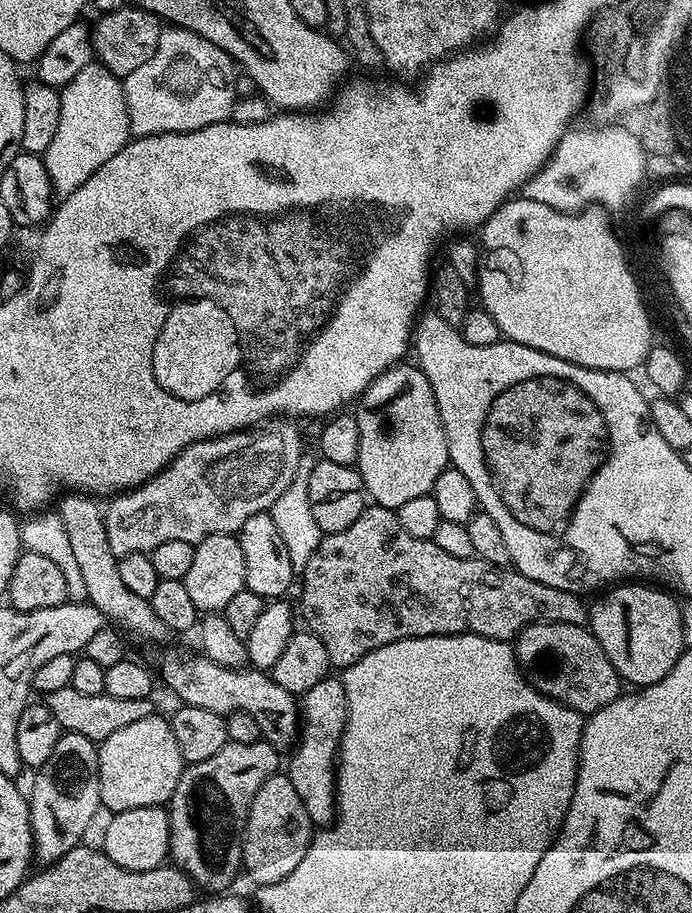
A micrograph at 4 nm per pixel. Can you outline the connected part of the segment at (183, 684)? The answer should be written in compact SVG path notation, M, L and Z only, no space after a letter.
M203 654L192 656L168 656L158 668L158 676L164 679L164 684L180 699L179 703L184 706L198 706L198 710L210 710L210 714L218 714L228 717L232 712L245 712L258 722L258 730L263 740L267 744L272 744L278 750L288 750L295 745L299 734L300 725L300 705L297 697L282 686L278 686L272 680L271 675L264 670L239 670L228 669L226 666L216 665Z

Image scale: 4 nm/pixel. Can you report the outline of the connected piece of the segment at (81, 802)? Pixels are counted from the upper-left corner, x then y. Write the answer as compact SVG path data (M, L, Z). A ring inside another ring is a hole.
M64 732L54 746L54 754L46 758L41 768L35 769L32 796L27 797L32 850L41 865L53 864L62 854L81 847L84 831L92 824L96 811L101 811L100 775L98 774L97 741L82 734Z

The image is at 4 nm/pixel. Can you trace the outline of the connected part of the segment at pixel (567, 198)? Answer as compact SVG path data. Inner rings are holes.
M596 126L581 132L569 130L556 141L552 156L525 182L522 196L525 200L542 202L559 212L583 212L589 206L601 209L625 207L625 197L632 192L640 176L640 165L645 151L639 135L620 126Z

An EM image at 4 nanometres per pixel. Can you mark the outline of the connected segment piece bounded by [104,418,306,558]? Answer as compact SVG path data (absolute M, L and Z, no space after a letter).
M269 418L251 430L231 432L225 436L215 436L209 440L199 440L186 446L161 470L137 488L113 495L104 514L106 538L110 538L110 550L117 558L139 552L151 553L154 546L162 542L190 542L197 545L215 532L239 533L246 518L254 514L268 512L272 503L290 486L298 470L298 462L305 455L304 440L288 418Z

